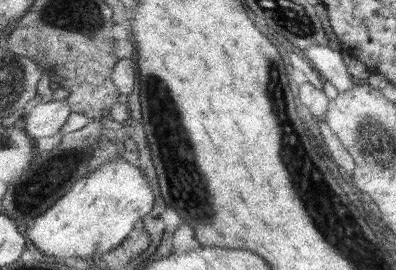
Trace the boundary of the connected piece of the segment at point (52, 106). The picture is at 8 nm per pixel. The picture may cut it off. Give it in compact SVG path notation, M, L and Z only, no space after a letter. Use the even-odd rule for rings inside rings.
M67 100L38 105L28 117L28 133L34 139L52 137L62 131L70 115L72 115L72 107L68 105Z

